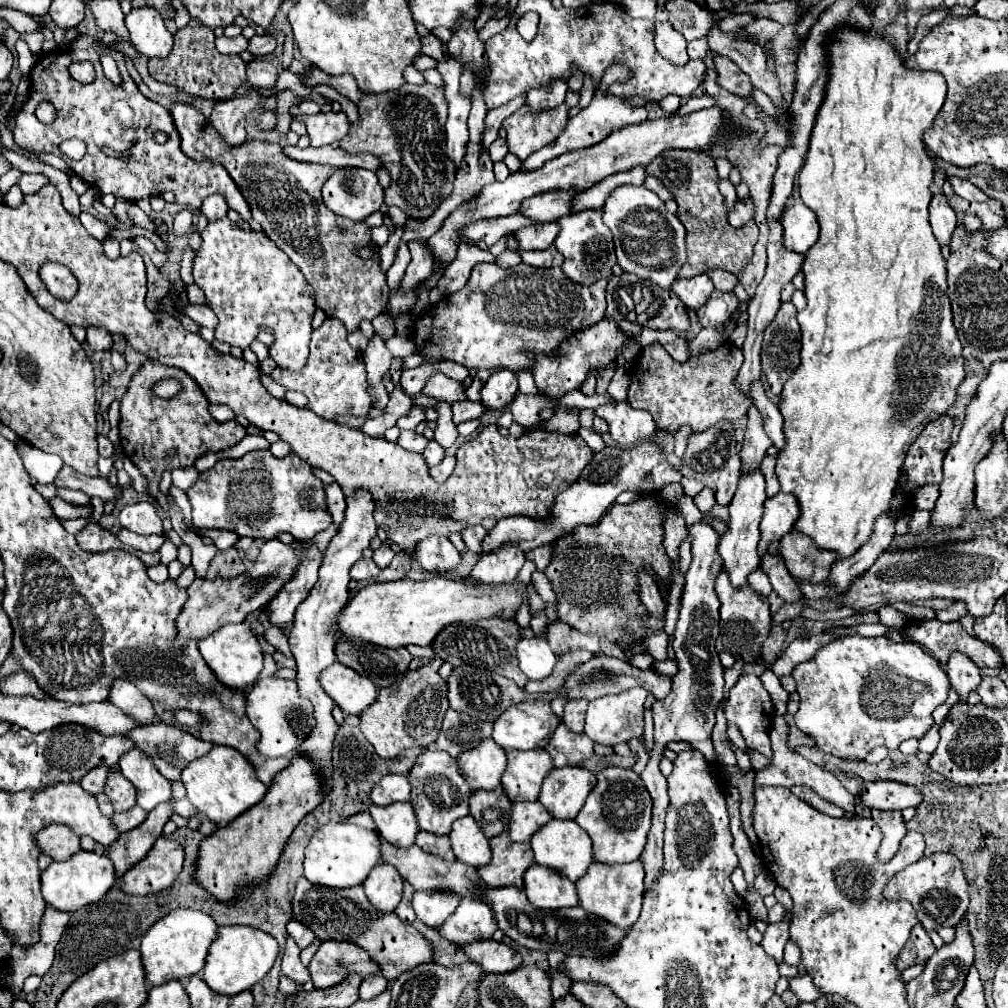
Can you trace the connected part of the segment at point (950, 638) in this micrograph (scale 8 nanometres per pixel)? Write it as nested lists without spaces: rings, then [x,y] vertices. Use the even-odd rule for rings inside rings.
[[[923,619],[923,621],[909,621],[903,629],[903,639],[905,641],[911,641],[911,643],[917,643],[917,647],[921,647],[927,655],[931,655],[933,659],[937,659],[941,665],[947,665],[947,659],[951,653],[963,653],[967,655],[979,669],[983,667],[989,667],[989,669],[995,669],[995,667],[1001,667],[1001,659],[999,659],[999,653],[991,647],[987,647],[987,643],[983,643],[981,639],[975,639],[971,637],[963,627],[961,623],[941,623],[939,619]]]

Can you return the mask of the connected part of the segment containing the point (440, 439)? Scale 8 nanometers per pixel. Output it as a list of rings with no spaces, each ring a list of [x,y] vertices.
[[[439,403],[437,411],[439,411],[439,421],[437,421],[437,429],[435,429],[433,441],[437,441],[443,449],[449,449],[459,437],[457,425],[451,419],[451,405],[449,403]]]

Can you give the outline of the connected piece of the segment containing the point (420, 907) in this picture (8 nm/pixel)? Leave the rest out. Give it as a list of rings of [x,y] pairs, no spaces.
[[[417,891],[413,895],[413,909],[417,919],[437,929],[457,909],[459,901],[461,897],[451,891]]]

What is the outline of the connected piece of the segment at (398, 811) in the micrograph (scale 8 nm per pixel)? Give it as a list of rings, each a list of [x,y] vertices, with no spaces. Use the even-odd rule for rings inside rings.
[[[391,803],[387,807],[371,805],[369,813],[377,825],[379,835],[395,847],[411,847],[419,833],[415,811],[411,803]]]

